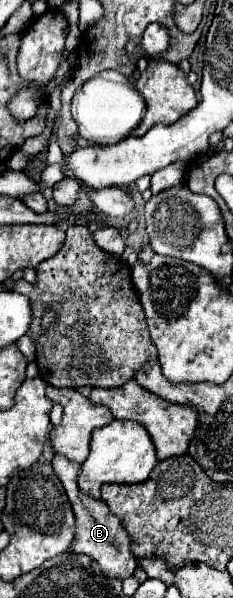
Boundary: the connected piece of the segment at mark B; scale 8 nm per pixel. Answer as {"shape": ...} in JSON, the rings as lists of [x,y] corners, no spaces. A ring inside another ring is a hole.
{"shape":[[[55,455],[51,465],[53,465],[57,477],[61,479],[61,483],[67,491],[67,497],[73,505],[73,513],[75,513],[75,519],[77,519],[77,533],[75,533],[75,539],[71,543],[71,551],[85,553],[85,555],[93,557],[99,563],[99,567],[103,569],[103,573],[109,575],[109,577],[125,579],[125,577],[133,575],[133,571],[137,567],[137,559],[131,553],[129,533],[123,529],[123,523],[117,521],[117,517],[113,513],[109,513],[109,507],[103,501],[93,499],[87,493],[81,493],[81,489],[77,487],[77,477],[79,477],[81,465],[69,461],[63,455]]]}

